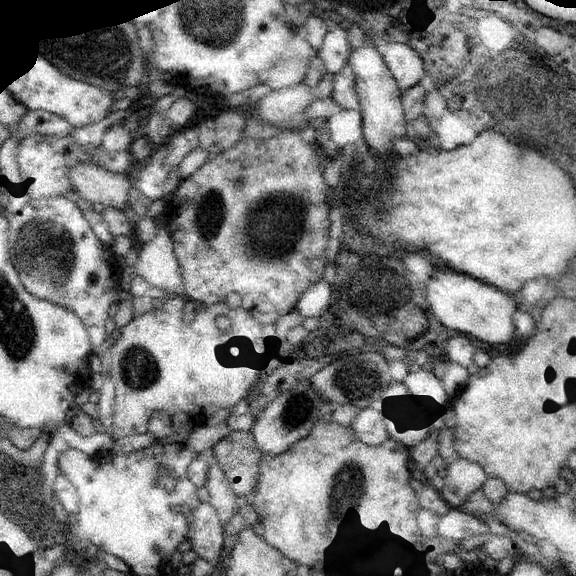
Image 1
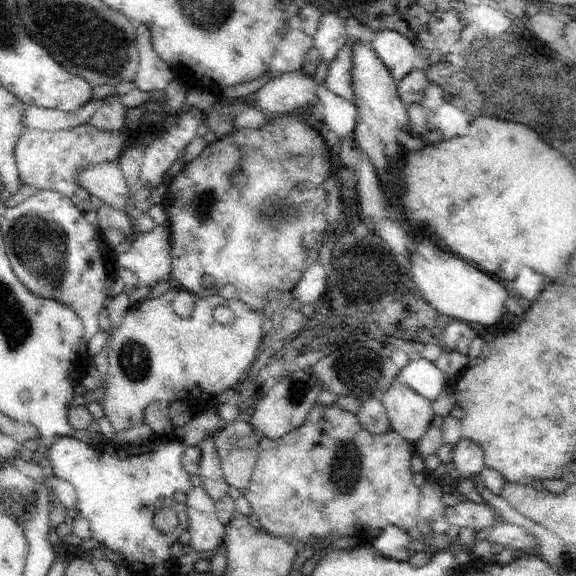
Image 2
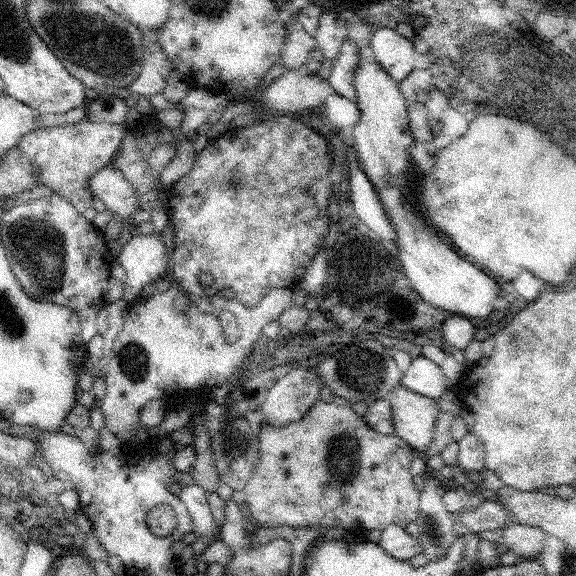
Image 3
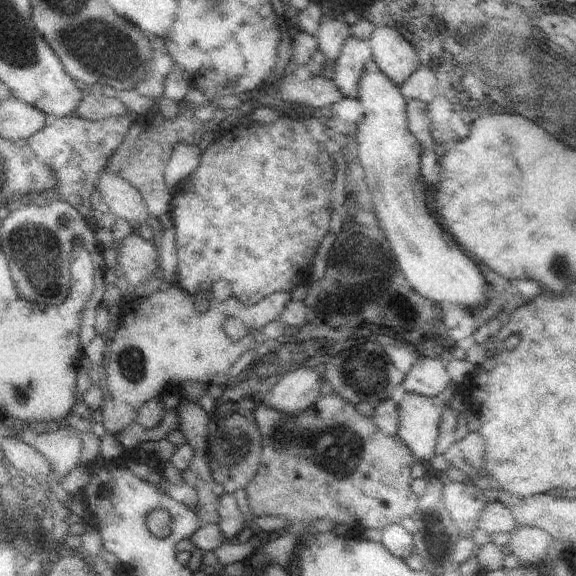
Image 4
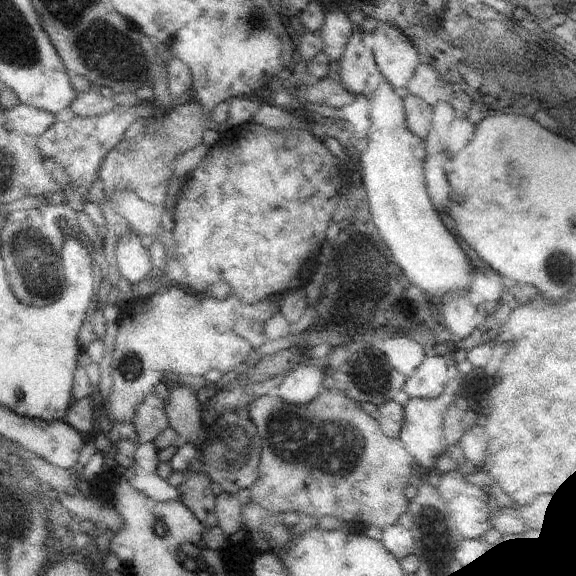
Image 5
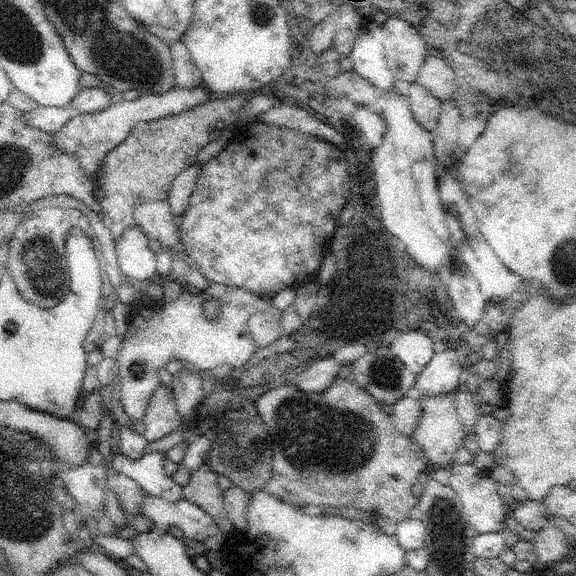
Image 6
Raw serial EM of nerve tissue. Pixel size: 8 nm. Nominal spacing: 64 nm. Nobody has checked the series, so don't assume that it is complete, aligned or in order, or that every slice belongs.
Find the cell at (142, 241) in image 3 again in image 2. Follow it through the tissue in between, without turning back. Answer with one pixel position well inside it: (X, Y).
(151, 258)

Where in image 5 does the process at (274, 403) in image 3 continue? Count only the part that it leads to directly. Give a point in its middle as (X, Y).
(303, 386)

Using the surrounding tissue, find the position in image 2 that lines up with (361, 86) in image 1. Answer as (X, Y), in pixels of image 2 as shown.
(355, 75)

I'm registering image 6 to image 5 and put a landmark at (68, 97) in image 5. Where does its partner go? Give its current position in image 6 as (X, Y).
(75, 96)

